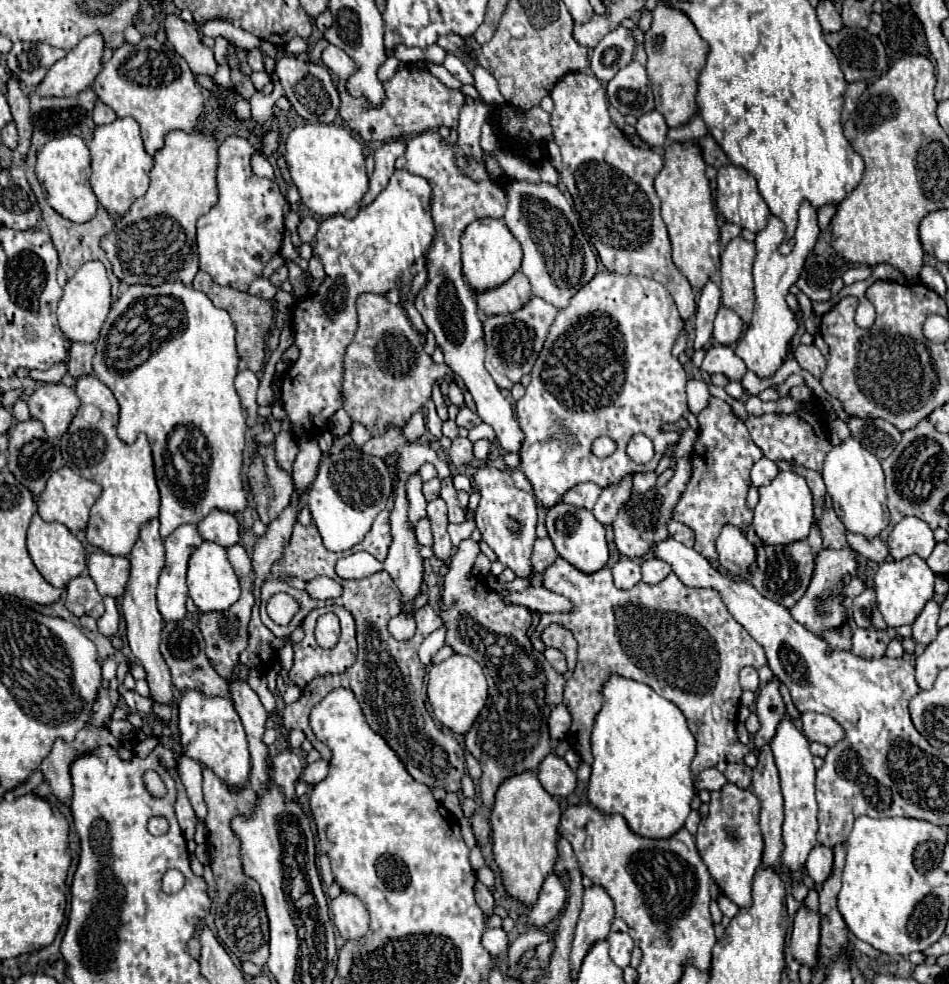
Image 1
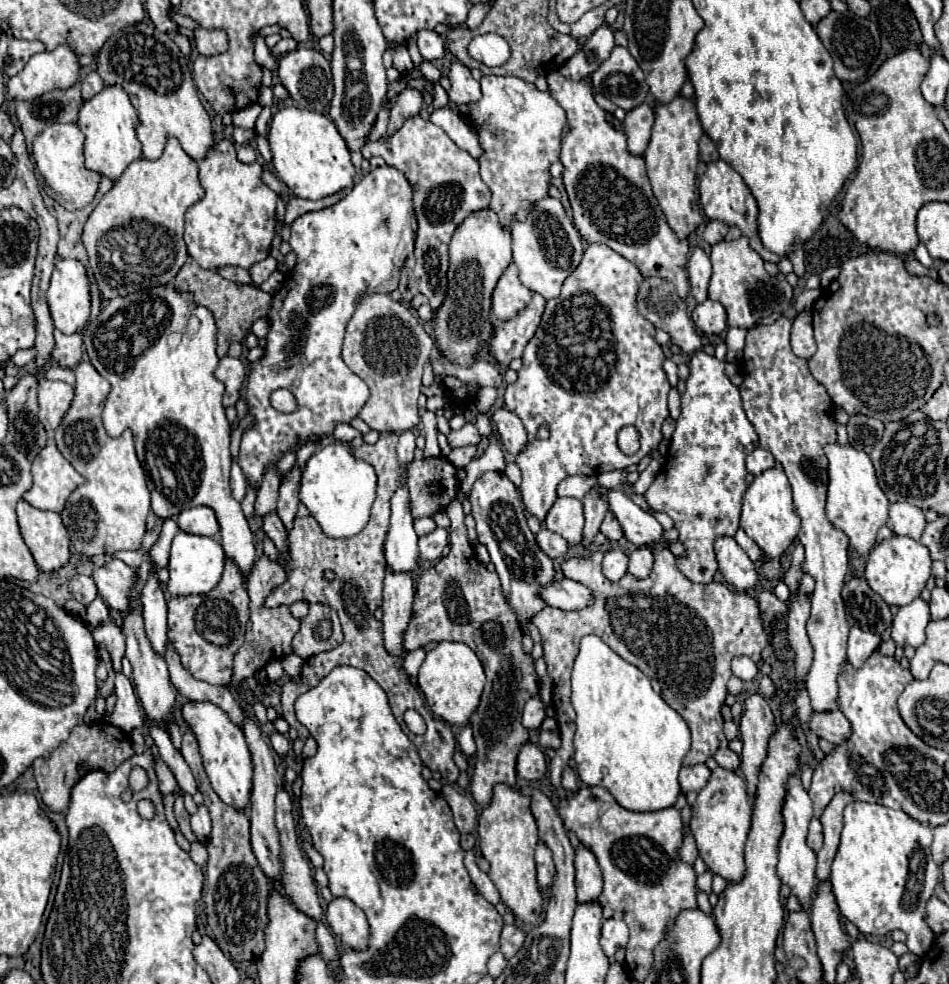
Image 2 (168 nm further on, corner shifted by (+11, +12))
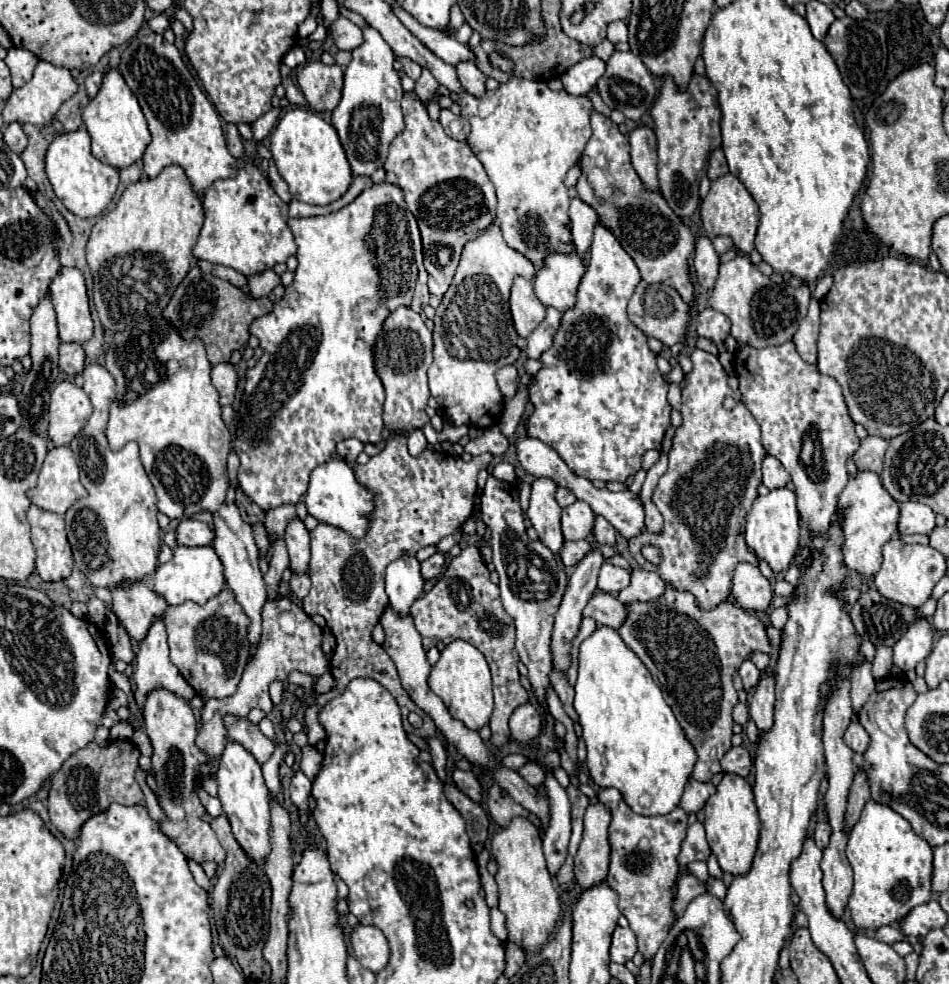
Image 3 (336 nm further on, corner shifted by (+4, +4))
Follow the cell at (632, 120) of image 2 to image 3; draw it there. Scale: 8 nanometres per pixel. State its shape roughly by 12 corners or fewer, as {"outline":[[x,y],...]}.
{"outline":[[629,134],[631,162],[647,190],[657,184],[657,136]]}

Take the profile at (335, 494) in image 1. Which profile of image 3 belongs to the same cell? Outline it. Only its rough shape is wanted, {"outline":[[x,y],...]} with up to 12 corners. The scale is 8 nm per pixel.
{"outline":[[343,458],[311,472],[307,512],[351,538],[371,526],[375,494]]}

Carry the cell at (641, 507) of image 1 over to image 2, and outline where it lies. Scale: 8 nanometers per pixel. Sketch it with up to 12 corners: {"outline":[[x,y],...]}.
{"outline":[[610,512],[600,524],[608,540],[624,536],[618,520]]}

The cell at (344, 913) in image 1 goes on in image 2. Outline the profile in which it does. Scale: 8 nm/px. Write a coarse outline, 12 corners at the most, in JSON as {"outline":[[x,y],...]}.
{"outline":[[348,898],[328,904],[326,920],[340,942],[366,950],[370,924]]}

